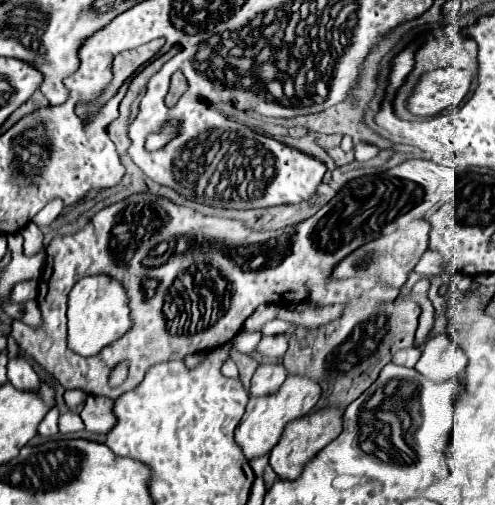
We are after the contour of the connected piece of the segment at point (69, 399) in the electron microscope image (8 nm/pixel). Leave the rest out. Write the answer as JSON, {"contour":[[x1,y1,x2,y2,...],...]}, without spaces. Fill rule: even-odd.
{"contour":[[80,389,66,391,66,393,64,393,64,401,66,401,66,405,68,405,70,409,74,409,76,405,80,405,80,403,84,403,84,401,86,401,86,393,84,393,84,391,80,391]]}

